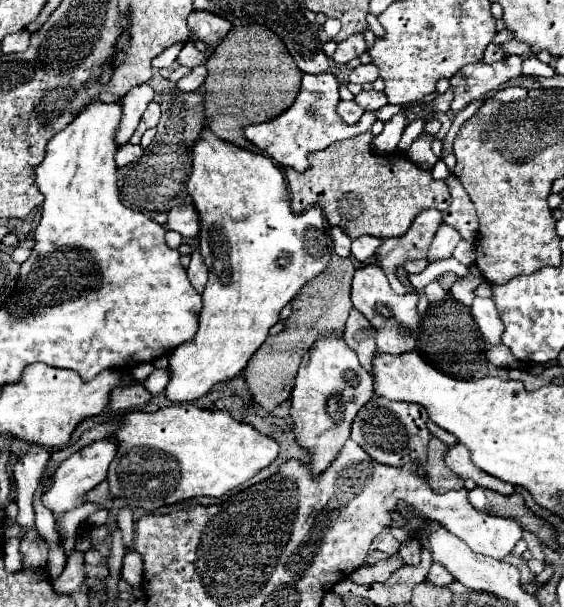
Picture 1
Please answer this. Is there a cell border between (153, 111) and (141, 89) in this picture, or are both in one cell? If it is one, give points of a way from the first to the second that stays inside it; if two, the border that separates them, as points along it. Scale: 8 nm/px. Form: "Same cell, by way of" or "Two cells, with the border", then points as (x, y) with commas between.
Two cells, with the border (130, 141), (133, 131), (138, 127), (140, 118), (142, 118), (142, 116), (144, 115), (144, 112), (146, 111), (148, 104), (154, 101)

